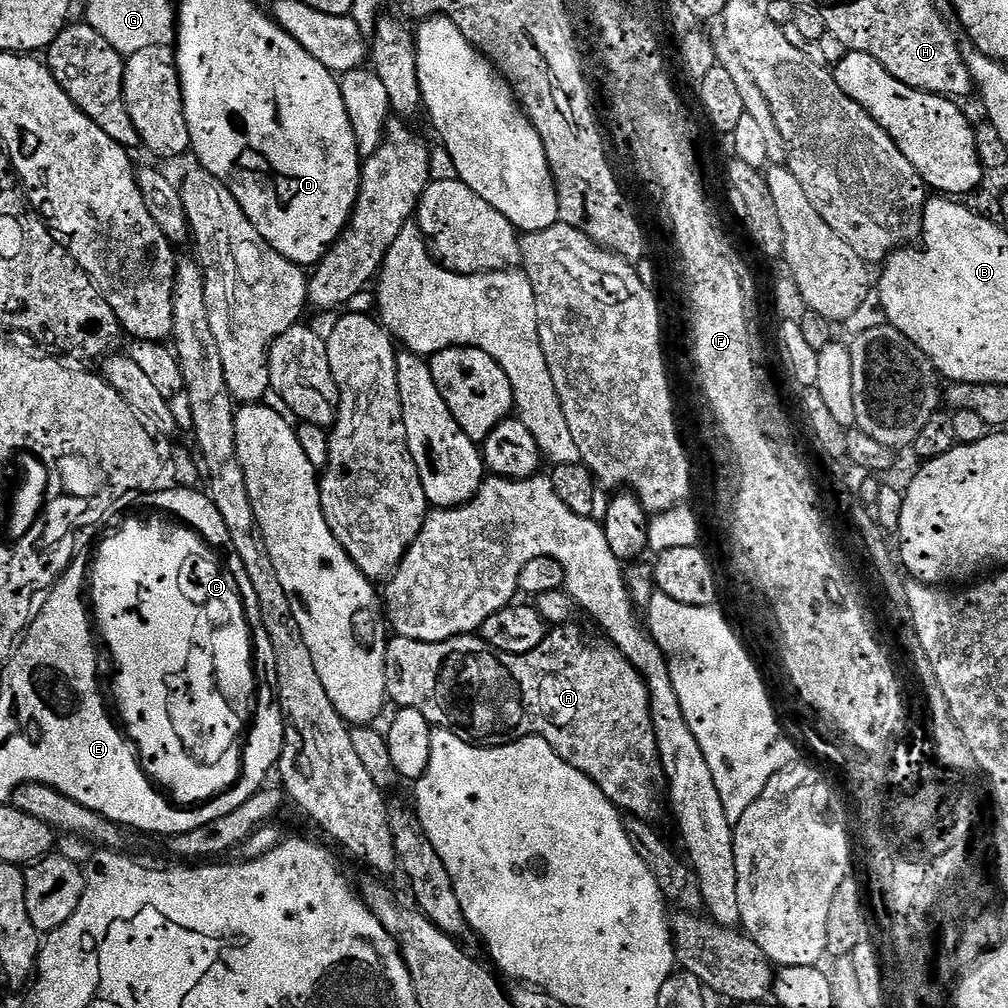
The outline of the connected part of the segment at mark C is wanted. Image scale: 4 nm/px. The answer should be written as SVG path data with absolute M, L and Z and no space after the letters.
M158 506L154 512L149 520L131 518L118 534L114 534L114 538L109 538L101 546L98 560L90 566L90 604L94 609L94 620L98 625L99 635L102 640L104 635L104 640L112 651L112 660L116 663L116 704L120 707L119 719L133 745L138 749L145 772L154 778L157 785L165 789L172 788L171 795L181 805L192 806L188 804L196 804L199 800L211 801L227 792L241 779L242 741L252 729L251 723L256 716L256 705L266 695L264 683L268 683L268 686L276 683L276 659L274 646L271 643L258 644L258 628L250 616L244 582L240 580L240 574L234 570L232 562L232 558L238 556L238 550L233 550L228 556L222 550L224 542L212 540L210 530L200 528L198 518L194 520L186 518L184 514L174 514L166 506Z

